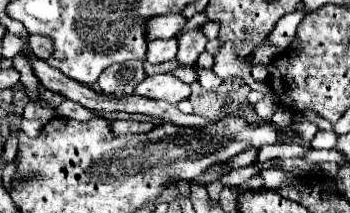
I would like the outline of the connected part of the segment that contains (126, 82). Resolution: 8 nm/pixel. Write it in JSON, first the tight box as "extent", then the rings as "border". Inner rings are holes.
{"extent":[98,60,146,94],"border":[[[130,60],[130,62],[122,62],[118,66],[110,66],[106,68],[100,78],[98,84],[102,88],[104,94],[132,94],[136,84],[140,84],[146,78],[144,72],[144,62],[146,60]]]}

